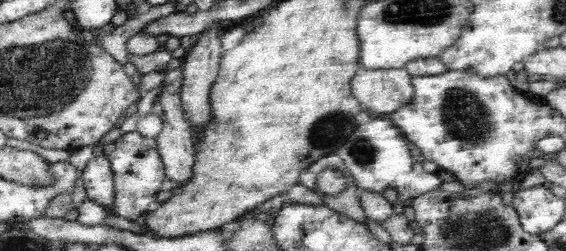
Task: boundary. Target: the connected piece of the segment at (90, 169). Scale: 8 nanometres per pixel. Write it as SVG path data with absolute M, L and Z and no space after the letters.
M98 156L91 158L86 168L81 173L87 196L106 203L111 208L111 213L114 210L113 201L113 182L112 171L109 170L109 162L106 156Z

